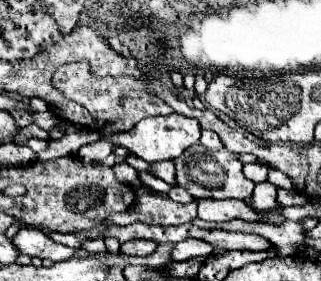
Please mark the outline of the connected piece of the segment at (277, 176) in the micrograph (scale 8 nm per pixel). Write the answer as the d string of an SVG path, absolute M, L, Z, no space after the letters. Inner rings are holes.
M268 168L268 180L270 180L272 184L280 186L280 188L286 188L286 190L292 188L292 182L290 182L280 170L276 170L276 168Z

